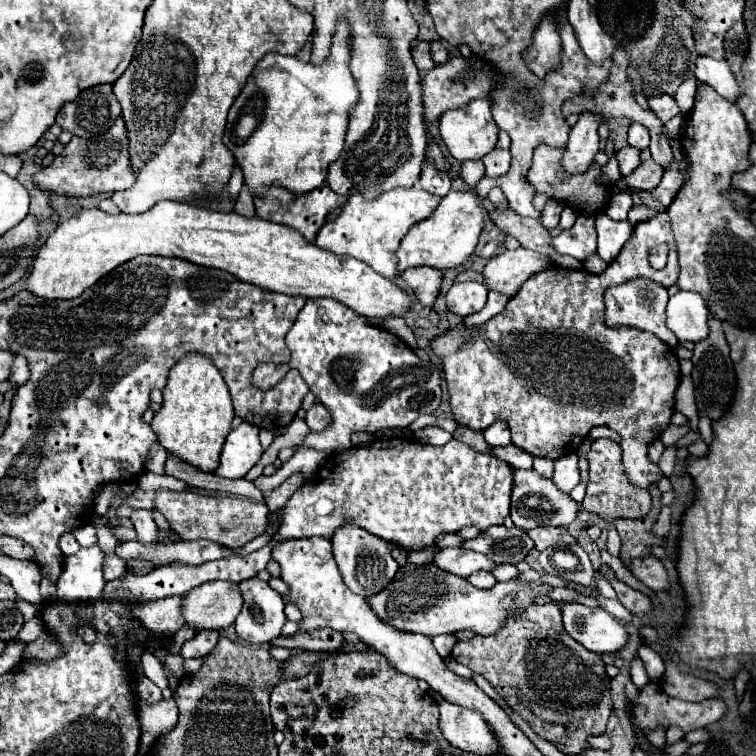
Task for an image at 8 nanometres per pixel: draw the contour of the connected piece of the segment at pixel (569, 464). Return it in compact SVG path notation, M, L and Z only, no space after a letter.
M561 457L554 460L553 483L561 493L569 495L571 489L579 483L578 458Z

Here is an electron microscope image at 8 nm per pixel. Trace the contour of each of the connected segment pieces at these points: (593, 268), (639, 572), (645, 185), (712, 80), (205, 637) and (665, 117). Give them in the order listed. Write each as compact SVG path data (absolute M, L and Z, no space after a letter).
M591 255L587 261L583 261L583 267L589 273L603 273L605 271L605 261L599 255Z
M657 557L639 559L637 563L631 565L631 571L641 583L645 583L653 591L667 591L669 589L667 569Z
M651 157L651 159L643 161L631 175L627 175L627 177L625 177L625 183L627 183L631 189L651 191L651 189L655 189L655 187L659 185L661 177L663 177L663 169L661 169L661 165L655 163L653 157Z
M699 57L697 67L695 67L695 75L697 75L697 81L713 87L727 101L737 103L737 99L741 95L741 87L735 81L735 75L731 73L727 61L717 61L711 57Z
M203 629L199 631L191 641L185 641L183 647L181 647L181 655L185 659L191 659L191 657L205 657L209 653L211 647L215 647L215 641L219 639L219 631L209 631L209 629Z
M671 95L651 97L651 99L649 99L649 109L651 109L663 123L667 123L667 121L673 119L675 115L679 115L677 101L675 101L675 97L671 97Z

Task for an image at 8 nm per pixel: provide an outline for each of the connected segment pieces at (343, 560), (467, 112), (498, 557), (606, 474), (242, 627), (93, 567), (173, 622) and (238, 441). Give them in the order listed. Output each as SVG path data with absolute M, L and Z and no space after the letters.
M345 521L341 527L337 527L335 535L331 537L331 543L333 543L333 555L335 555L335 561L339 565L345 585L363 597L371 597L383 591L399 569L397 561L391 557L391 545L371 535L363 527L355 525L353 521Z
M471 101L471 105L463 109L451 109L443 113L443 117L439 117L439 131L449 153L457 161L467 161L467 159L481 159L491 149L495 149L499 127L495 125L491 115L491 101Z
M497 525L485 529L479 537L463 543L465 549L479 551L489 555L495 563L519 563L525 555L535 547L533 539L523 529L507 529L505 525Z
M611 439L593 441L587 461L589 461L589 483L587 483L585 499L581 503L585 511L597 513L603 519L607 515L613 515L615 519L619 519L619 517L645 517L649 513L651 495L647 489L641 489L627 479L627 473L623 467L623 451L619 443Z
M253 577L253 579L247 579L238 584L239 589L243 597L245 597L245 603L241 609L241 613L237 615L235 619L235 629L237 629L237 635L243 639L243 641L249 641L249 643L255 643L255 645L263 645L263 643L269 643L271 639L279 637L281 635L281 627L285 625L285 613L283 613L283 599L277 591L273 591L265 581Z
M99 543L81 547L73 557L65 559L65 567L57 579L57 595L67 601L99 599L103 595L105 551Z
M167 597L167 599L157 599L145 605L135 607L135 615L155 633L171 637L177 629L185 625L183 619L183 597Z
M243 421L227 435L215 475L225 479L245 477L245 473L259 461L261 455L263 449L259 445L259 427Z

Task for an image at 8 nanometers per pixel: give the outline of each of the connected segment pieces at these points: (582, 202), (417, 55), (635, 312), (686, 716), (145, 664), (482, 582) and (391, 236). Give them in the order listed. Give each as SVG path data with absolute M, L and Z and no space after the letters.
M539 145L533 153L533 163L531 169L527 173L527 183L533 185L535 193L543 193L553 201L565 203L567 207L575 209L577 213L585 213L585 215L603 215L609 207L611 199L611 185L601 183L601 165L599 163L591 163L591 167L585 173L567 173L561 167L561 159L565 155L565 149L555 149L555 147L547 147L547 145Z
M419 41L419 43L411 49L411 55L413 55L413 61L415 61L415 65L417 65L417 69L419 69L421 73L431 71L431 69L435 67L435 63L433 63L433 59L431 59L431 55L429 55L429 43L427 43L427 41Z
M633 279L615 287L609 287L605 291L605 321L607 325L627 325L627 327L637 327L641 331L649 331L657 335L663 343L669 347L677 347L677 337L665 327L665 305L667 305L667 289L649 281L649 279Z
M649 683L645 689L639 691L639 699L637 703L631 705L633 711L633 719L641 721L641 729L653 729L653 727L669 727L669 725L677 725L681 727L685 733L693 731L693 729L701 729L707 727L715 721L719 721L725 713L727 713L727 705L723 699L705 699L701 703L689 703L689 701L681 701L675 697L669 697L667 693L661 691L661 687L657 683Z
M145 651L143 659L141 659L141 667L143 667L145 677L147 677L147 679L151 679L155 685L159 685L161 689L167 689L167 687L169 687L167 673L165 673L165 669L163 669L161 661L159 661L159 659L157 659L153 653Z
M477 571L471 577L467 577L467 581L471 581L479 589L491 589L497 583L495 577L493 577L493 573L489 573L489 571Z
M413 185L409 189L397 187L381 193L377 199L365 199L363 195L355 193L347 197L347 203L339 213L339 217L321 227L315 243L321 249L335 251L337 255L351 255L359 261L365 261L385 277L395 277L398 271L394 253L399 247L399 241L405 237L411 225L427 219L439 205L439 201L441 201L439 195L427 193L419 185Z

